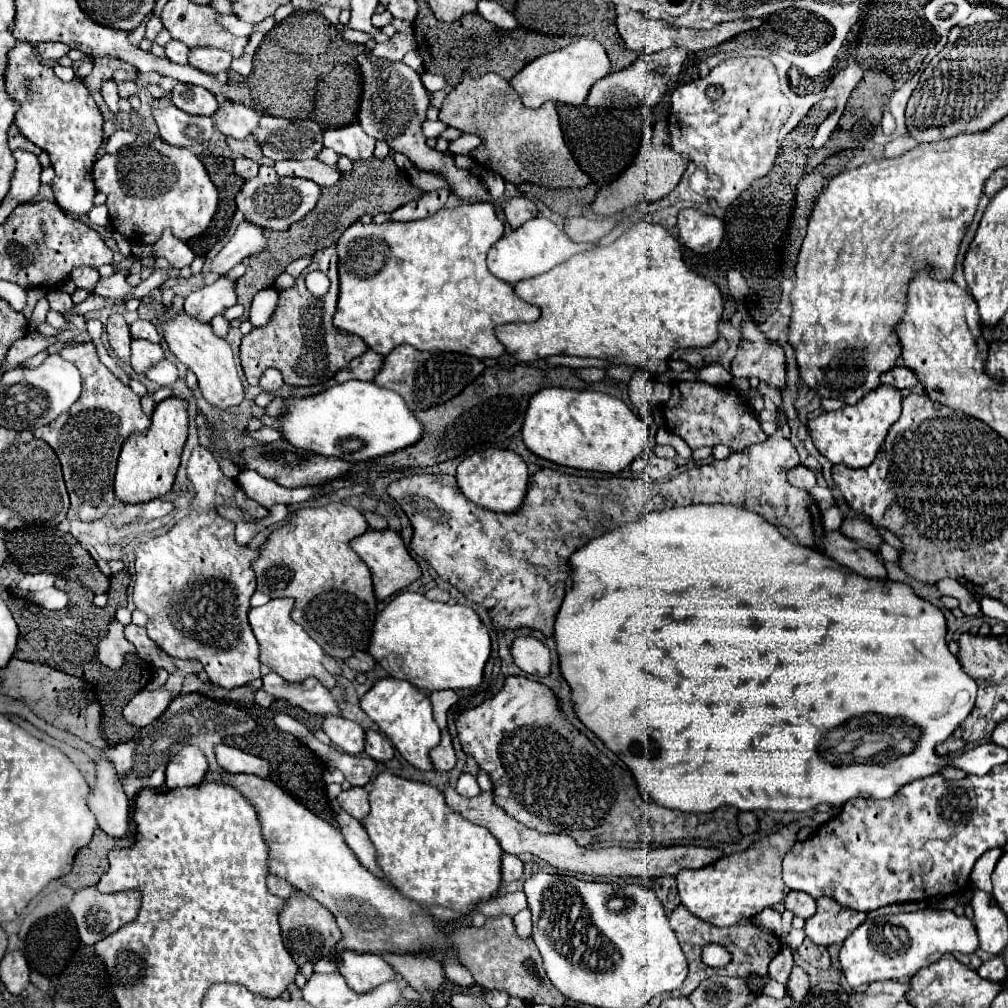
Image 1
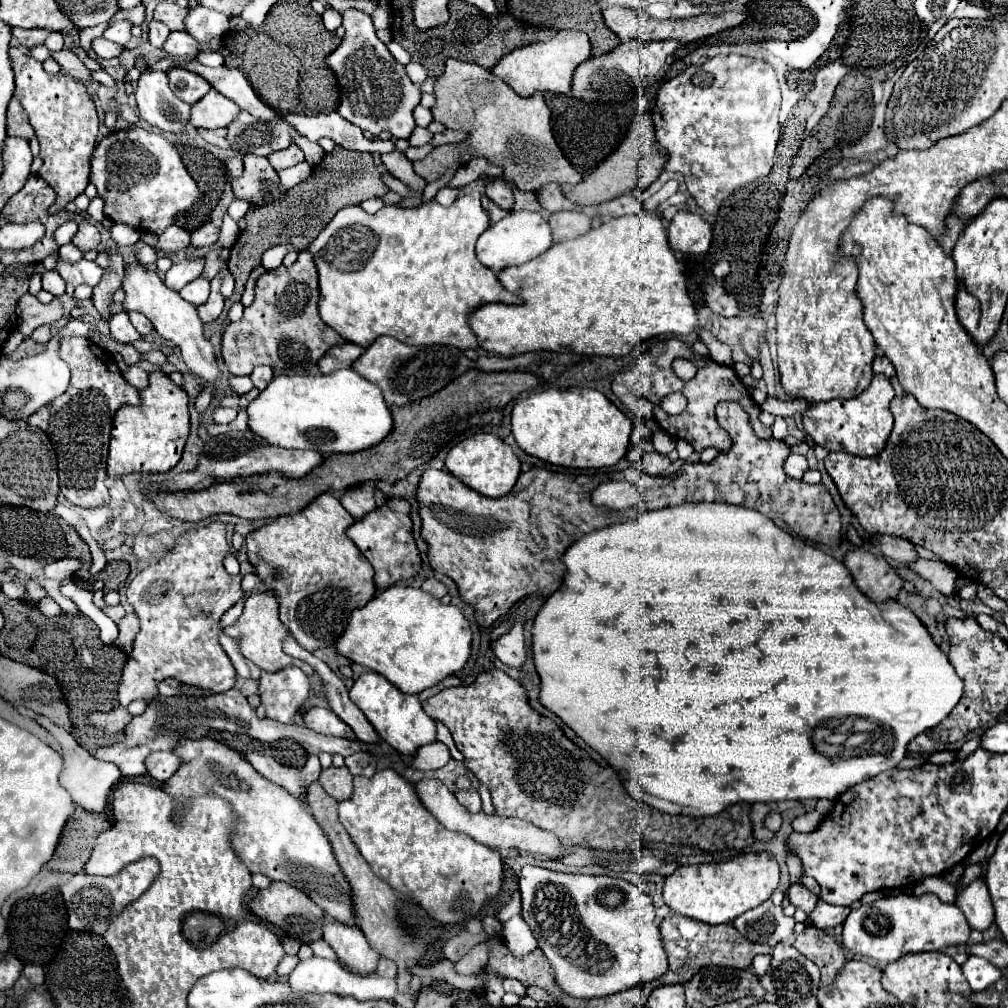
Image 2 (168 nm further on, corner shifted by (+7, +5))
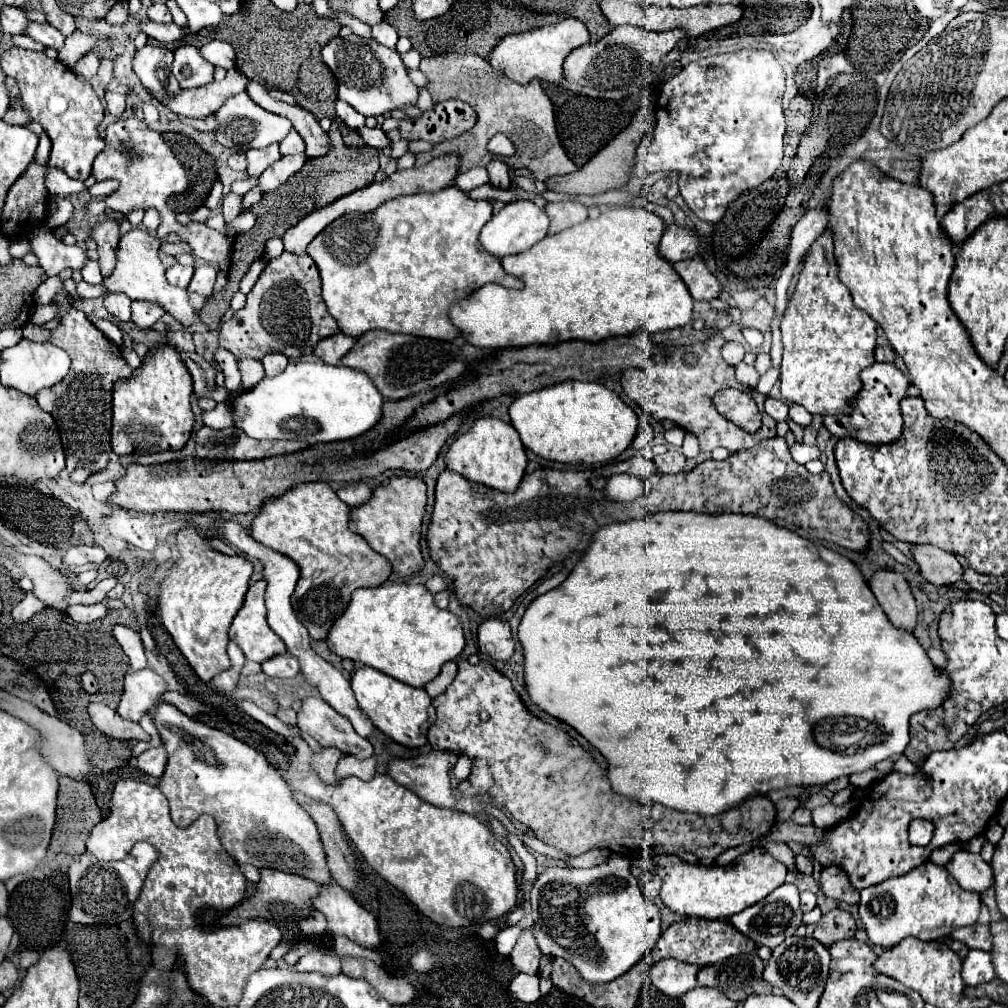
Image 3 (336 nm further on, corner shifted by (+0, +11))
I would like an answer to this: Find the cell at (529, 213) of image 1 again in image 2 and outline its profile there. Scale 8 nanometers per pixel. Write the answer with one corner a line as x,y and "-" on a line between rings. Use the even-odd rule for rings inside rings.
486,177
486,195
490,201
494,201
498,207
510,211
514,205
514,195
512,189
504,183
504,179
492,179

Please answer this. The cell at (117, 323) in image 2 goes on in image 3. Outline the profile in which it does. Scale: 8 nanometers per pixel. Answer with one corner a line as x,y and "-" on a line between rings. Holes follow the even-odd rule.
107,293
105,295
105,307
111,315
115,315
121,323
131,321
131,299
123,293

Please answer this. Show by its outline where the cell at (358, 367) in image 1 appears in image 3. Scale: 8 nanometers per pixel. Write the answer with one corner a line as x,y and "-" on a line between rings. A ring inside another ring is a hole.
337,333
337,335
331,335
323,341
319,341
319,345
315,345
315,355
329,363
329,365
339,365
341,359
345,357
345,353
355,345
355,339
353,337
347,337
343,333

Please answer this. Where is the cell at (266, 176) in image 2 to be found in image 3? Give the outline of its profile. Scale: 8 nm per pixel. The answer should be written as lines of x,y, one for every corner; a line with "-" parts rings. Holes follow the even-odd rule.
277,143
269,145
267,149
251,149
251,151
247,151
247,161
249,161
247,175
249,177
259,177
267,167
277,163
279,159
281,159
281,155
279,155
279,145

